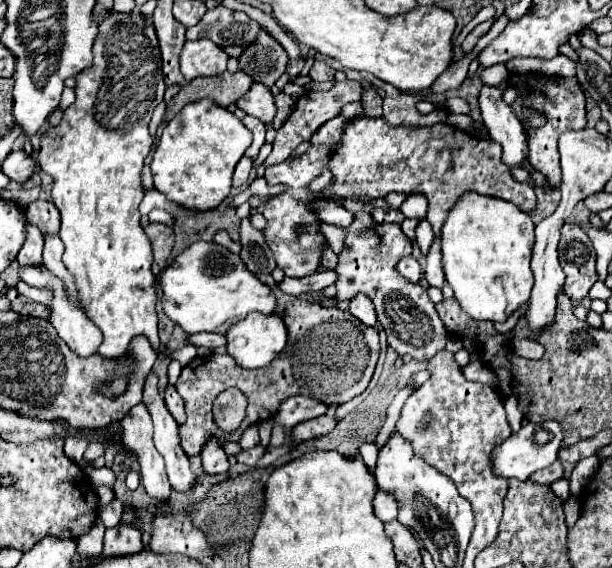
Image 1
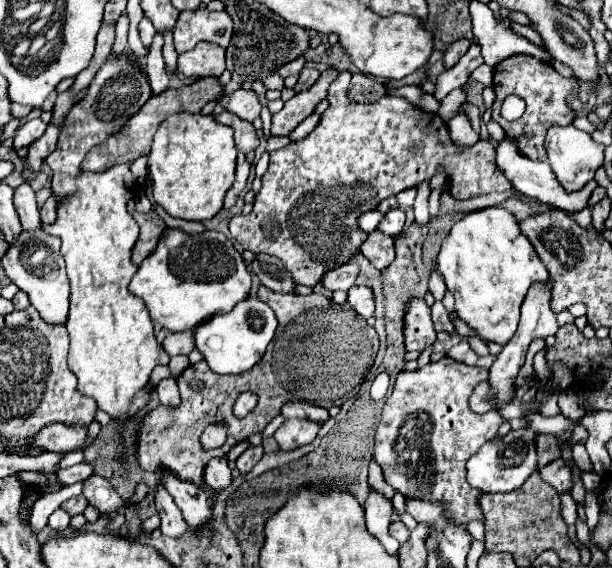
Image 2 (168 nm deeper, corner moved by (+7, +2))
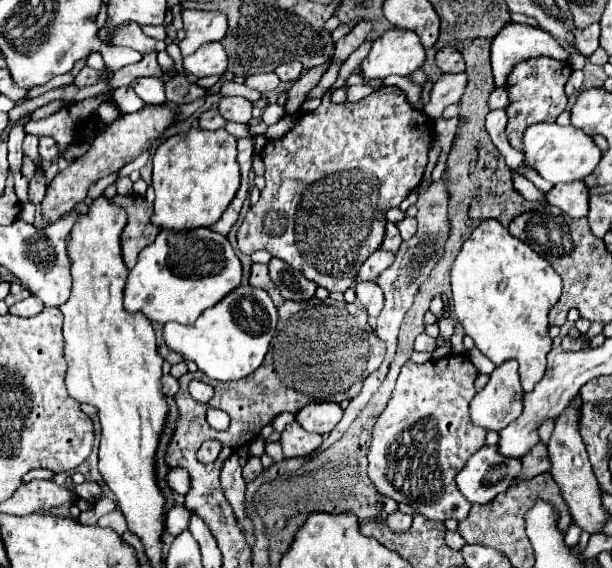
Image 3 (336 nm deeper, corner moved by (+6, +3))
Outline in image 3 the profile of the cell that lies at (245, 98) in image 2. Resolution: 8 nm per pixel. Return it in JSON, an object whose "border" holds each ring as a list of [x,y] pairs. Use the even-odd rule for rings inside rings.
{"border":[[[221,97],[219,101],[219,111],[227,121],[237,121],[237,123],[249,123],[253,103],[245,97]]]}

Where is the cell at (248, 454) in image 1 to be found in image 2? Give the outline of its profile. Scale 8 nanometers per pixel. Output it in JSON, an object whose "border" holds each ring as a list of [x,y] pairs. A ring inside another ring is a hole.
{"border":[[[250,446],[250,448],[236,460],[238,472],[240,472],[240,474],[248,474],[248,472],[254,468],[254,464],[262,458],[262,454],[264,454],[262,446]]]}

